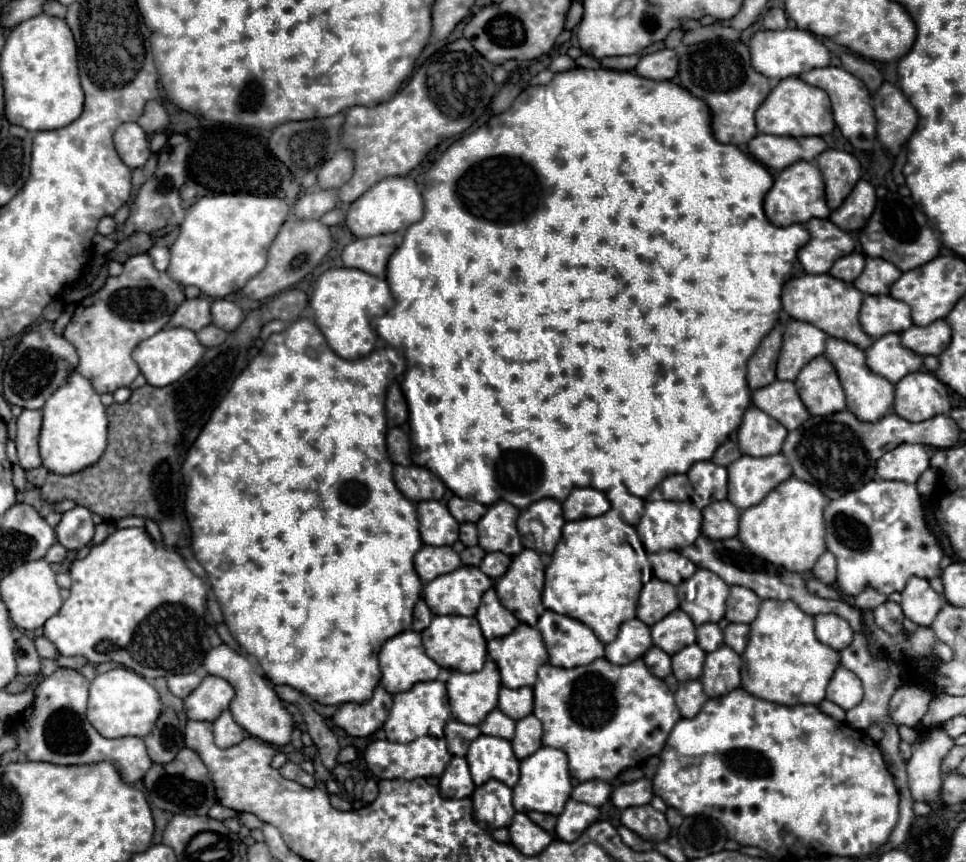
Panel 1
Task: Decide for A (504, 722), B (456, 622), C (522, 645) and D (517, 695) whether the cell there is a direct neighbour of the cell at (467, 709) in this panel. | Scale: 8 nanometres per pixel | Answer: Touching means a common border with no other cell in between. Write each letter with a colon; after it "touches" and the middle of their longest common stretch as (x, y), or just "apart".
A: touches (487, 714)
B: touches (467, 672)
C: touches (498, 669)
D: touches (498, 696)

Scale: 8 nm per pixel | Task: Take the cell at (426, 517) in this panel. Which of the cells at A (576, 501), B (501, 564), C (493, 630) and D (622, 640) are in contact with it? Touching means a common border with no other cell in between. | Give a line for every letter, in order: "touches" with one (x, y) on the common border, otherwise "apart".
A: apart
B: apart
C: apart
D: apart

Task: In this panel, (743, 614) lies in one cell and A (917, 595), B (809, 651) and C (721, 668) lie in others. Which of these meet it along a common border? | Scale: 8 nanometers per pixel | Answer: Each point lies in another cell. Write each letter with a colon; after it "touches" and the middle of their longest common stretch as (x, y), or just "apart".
A: apart
B: touches (757, 612)
C: apart

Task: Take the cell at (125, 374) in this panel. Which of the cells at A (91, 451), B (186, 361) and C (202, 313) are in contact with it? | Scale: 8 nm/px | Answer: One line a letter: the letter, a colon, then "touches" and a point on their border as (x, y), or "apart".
A: touches (90, 382)
B: touches (138, 344)
C: touches (174, 312)

